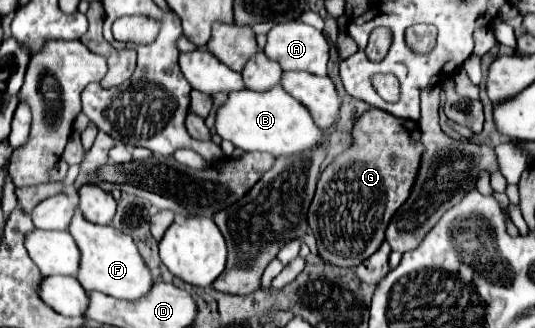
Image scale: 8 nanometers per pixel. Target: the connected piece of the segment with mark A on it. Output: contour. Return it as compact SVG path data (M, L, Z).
M289 21L275 25L267 33L267 45L263 49L269 59L277 61L283 71L307 71L313 75L327 75L327 61L329 61L329 43L321 31L301 21Z

